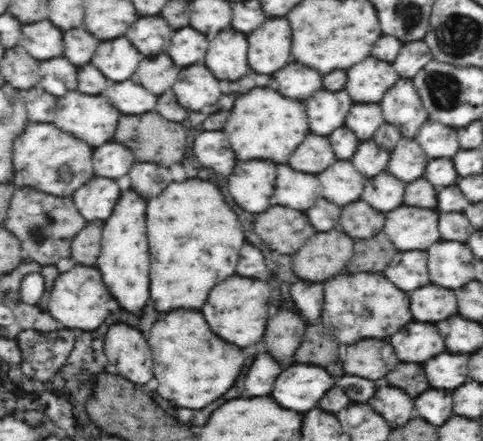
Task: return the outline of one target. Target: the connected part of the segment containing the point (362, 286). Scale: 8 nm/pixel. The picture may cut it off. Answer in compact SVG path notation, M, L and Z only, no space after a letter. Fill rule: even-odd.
M358 273L336 275L324 283L322 321L340 343L354 343L364 337L390 337L412 321L410 303L404 291L394 287L384 275Z

